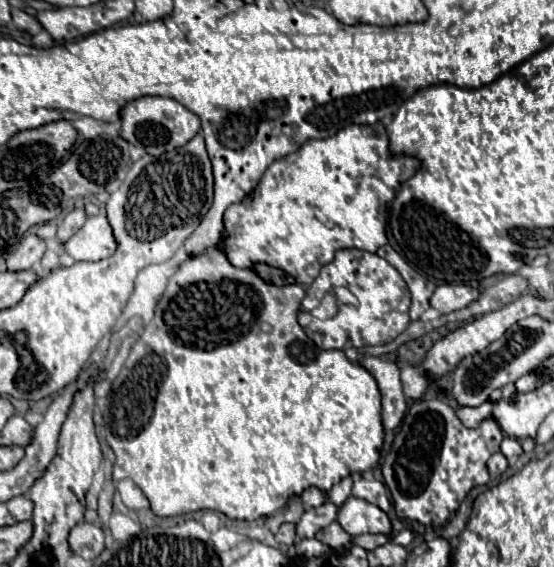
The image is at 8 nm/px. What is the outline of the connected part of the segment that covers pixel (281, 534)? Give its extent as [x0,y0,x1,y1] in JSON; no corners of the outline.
[275,524,295,546]

